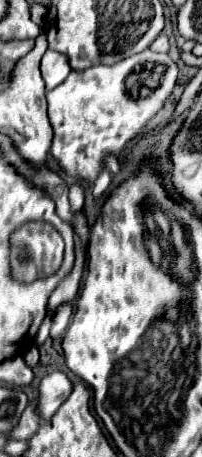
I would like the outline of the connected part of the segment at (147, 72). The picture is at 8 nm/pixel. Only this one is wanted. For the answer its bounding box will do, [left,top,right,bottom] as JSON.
[47,52,177,184]

